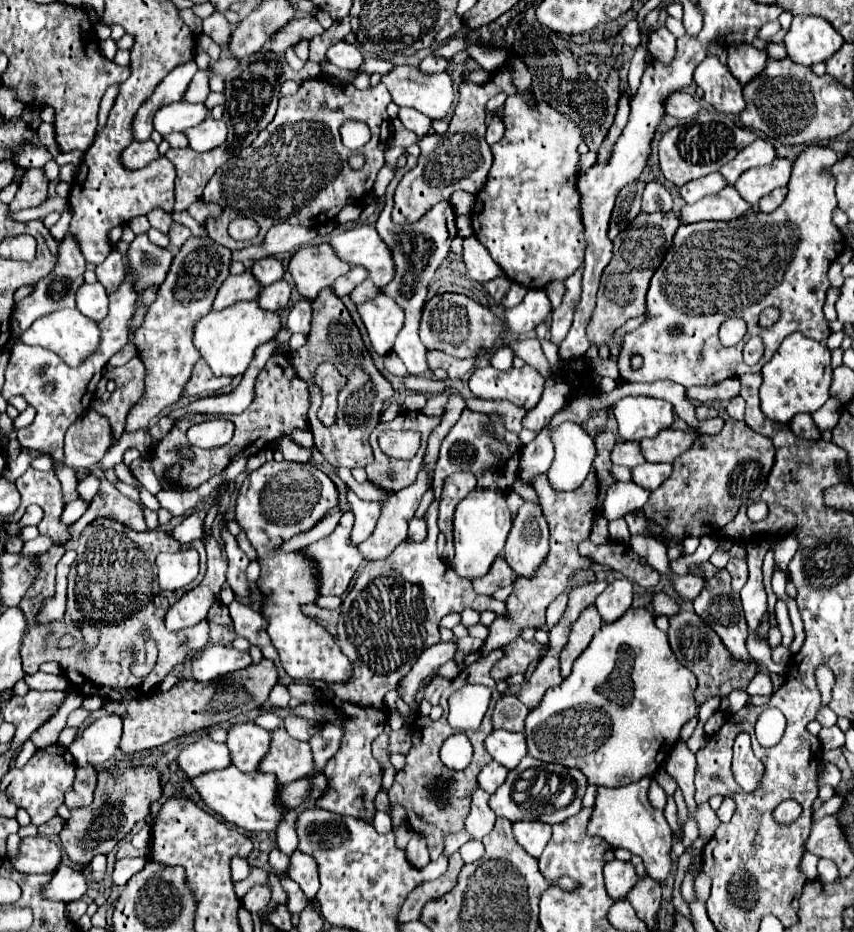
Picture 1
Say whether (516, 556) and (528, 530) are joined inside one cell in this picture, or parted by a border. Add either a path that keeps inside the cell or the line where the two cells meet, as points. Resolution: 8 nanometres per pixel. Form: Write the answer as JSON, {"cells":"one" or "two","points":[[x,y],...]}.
{"cells":"one","points":[[517,543]]}

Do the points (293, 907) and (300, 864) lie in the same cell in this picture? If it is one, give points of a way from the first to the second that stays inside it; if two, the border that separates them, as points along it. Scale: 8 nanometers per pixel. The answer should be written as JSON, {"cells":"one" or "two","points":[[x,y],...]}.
{"cells":"two","points":[[287,872],[288,876],[300,885],[301,889],[303,890],[303,893],[305,893],[305,897],[307,897],[307,899],[311,900],[312,902]]}

